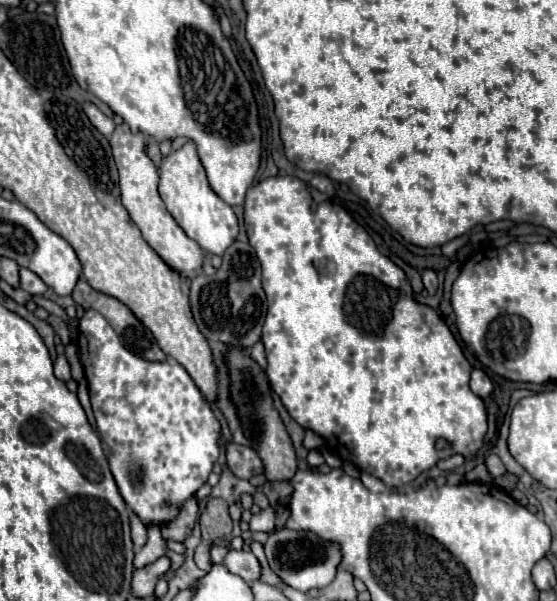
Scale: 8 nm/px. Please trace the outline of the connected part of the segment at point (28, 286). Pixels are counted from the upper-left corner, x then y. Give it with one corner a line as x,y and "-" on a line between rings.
20,268
20,288
34,294
34,296
40,296
40,294
44,294
48,290
48,286
42,282
42,278
36,276
28,268

